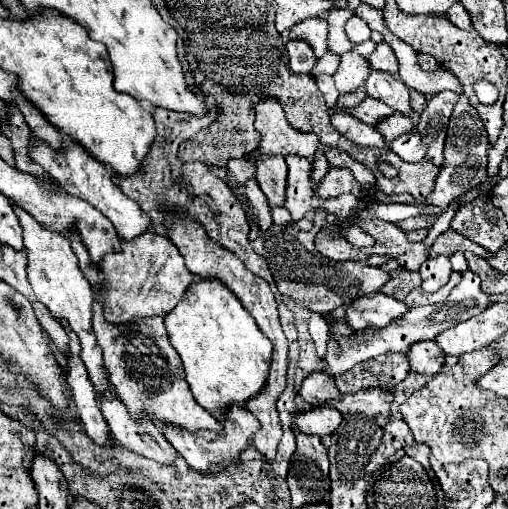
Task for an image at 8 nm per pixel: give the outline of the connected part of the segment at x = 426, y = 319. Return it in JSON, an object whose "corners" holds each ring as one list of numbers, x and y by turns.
{"corners":[[465,271,461,283,451,291,451,295,447,297,445,303,437,303,437,305,427,305,427,307,413,307,411,313,407,313,407,321,403,321,403,325,389,325,387,329,363,329,363,333,355,331,355,335,351,337,341,337,335,339,333,335,329,337,329,345,327,345,327,365,329,369,325,373,333,375,335,373,345,373,347,369,351,369,353,365,373,359,377,355,383,353,391,353,391,351,399,351,399,353,407,353,409,347,417,341,433,341,437,335,441,335,445,329,463,323,471,317,477,317,479,313,483,313,487,307,491,305,491,297,481,289,481,281,473,271]]}

